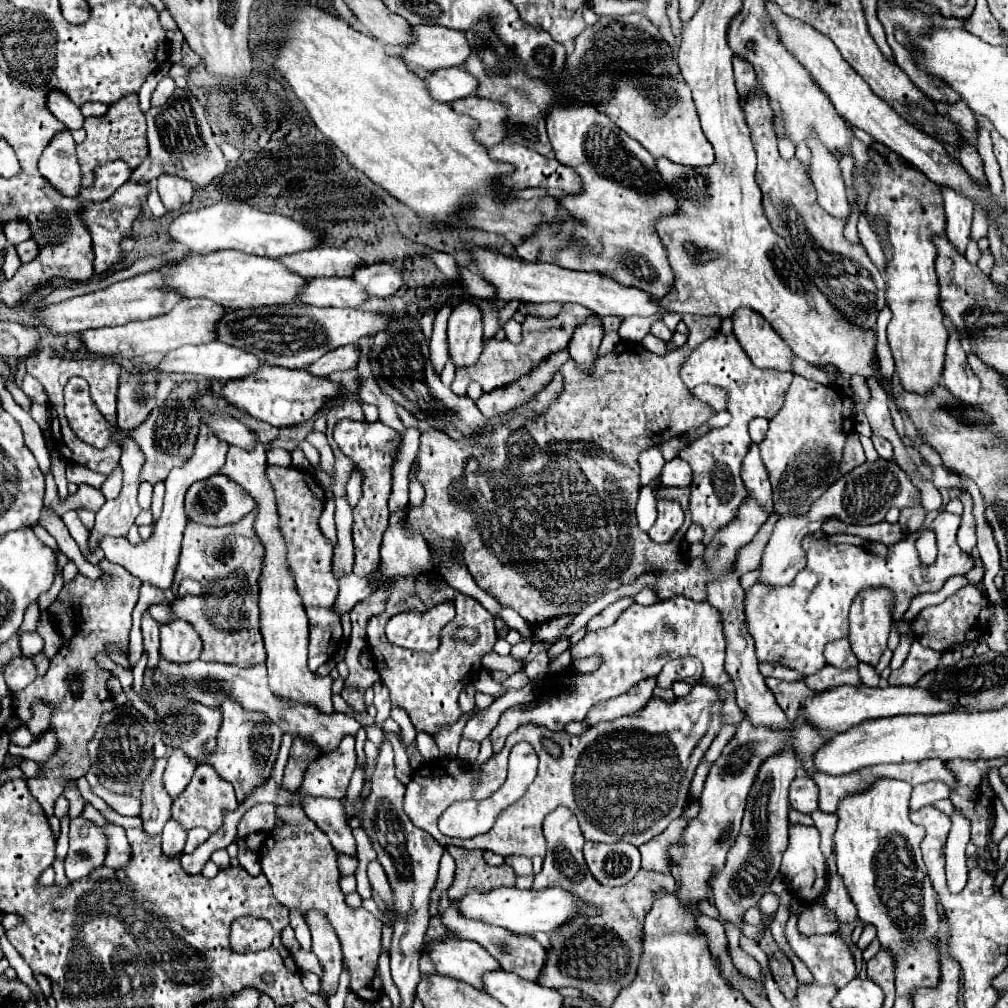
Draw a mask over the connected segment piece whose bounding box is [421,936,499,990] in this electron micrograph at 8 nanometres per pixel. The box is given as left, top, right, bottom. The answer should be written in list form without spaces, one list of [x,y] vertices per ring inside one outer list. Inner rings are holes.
[[[457,936],[431,940],[421,948],[421,954],[427,954],[439,974],[463,980],[475,988],[481,986],[481,974],[487,970],[499,968],[499,964],[489,956],[485,948],[477,942],[461,940]]]

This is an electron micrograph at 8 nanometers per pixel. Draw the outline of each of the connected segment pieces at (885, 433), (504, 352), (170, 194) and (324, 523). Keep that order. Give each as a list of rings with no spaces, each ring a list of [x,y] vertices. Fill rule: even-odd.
[[[871,374],[867,378],[867,384],[871,386],[871,394],[873,394],[869,406],[865,408],[865,416],[871,424],[871,430],[873,430],[873,434],[887,438],[893,444],[893,452],[899,454],[905,448],[905,444],[901,442],[897,430],[893,428],[893,420],[891,420],[889,406],[887,406],[887,400],[889,400],[887,392],[875,374]]]
[[[565,304],[561,312],[555,318],[539,318],[539,316],[525,316],[525,322],[522,324],[521,342],[511,344],[509,340],[495,340],[489,338],[483,342],[483,352],[477,364],[459,368],[455,372],[455,380],[451,384],[451,390],[463,394],[469,386],[469,382],[477,380],[482,387],[483,392],[491,392],[494,389],[507,386],[509,382],[515,382],[515,378],[521,378],[527,374],[535,364],[539,364],[545,356],[559,352],[567,348],[572,337],[575,326],[583,323],[585,317],[593,314],[591,310],[580,304]],[[555,324],[555,326],[553,326]],[[557,328],[557,330],[555,330]]]
[[[161,174],[157,178],[157,190],[161,196],[161,202],[167,210],[177,210],[181,204],[187,204],[193,196],[193,184],[181,176]]]
[[[335,496],[325,502],[325,510],[321,514],[319,526],[321,526],[321,532],[335,544],[335,536],[337,536],[335,534]]]

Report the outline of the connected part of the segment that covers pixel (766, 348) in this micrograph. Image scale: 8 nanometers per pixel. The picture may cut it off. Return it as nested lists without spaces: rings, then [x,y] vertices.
[[[739,308],[733,312],[733,334],[757,368],[791,372],[791,348],[787,348],[783,338],[775,336],[771,324],[751,308]]]

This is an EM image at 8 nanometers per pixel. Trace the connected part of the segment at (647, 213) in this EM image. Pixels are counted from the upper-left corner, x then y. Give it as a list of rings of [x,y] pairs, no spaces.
[[[571,100],[559,102],[545,114],[545,120],[555,158],[581,176],[583,188],[577,194],[565,194],[559,198],[559,206],[567,210],[567,216],[559,224],[561,230],[555,232],[551,230],[551,224],[541,224],[533,236],[523,238],[521,244],[515,246],[517,256],[531,262],[541,260],[559,264],[561,268],[569,270],[599,272],[611,276],[623,286],[639,288],[651,294],[653,298],[661,298],[663,294],[667,294],[673,286],[673,272],[669,268],[667,252],[653,224],[661,214],[675,212],[677,206],[673,196],[665,190],[663,182],[659,180],[659,174],[655,172],[655,158],[639,142],[635,142],[619,126],[615,126],[609,116],[591,108],[591,104],[581,104],[577,100],[573,100],[573,104]]]

